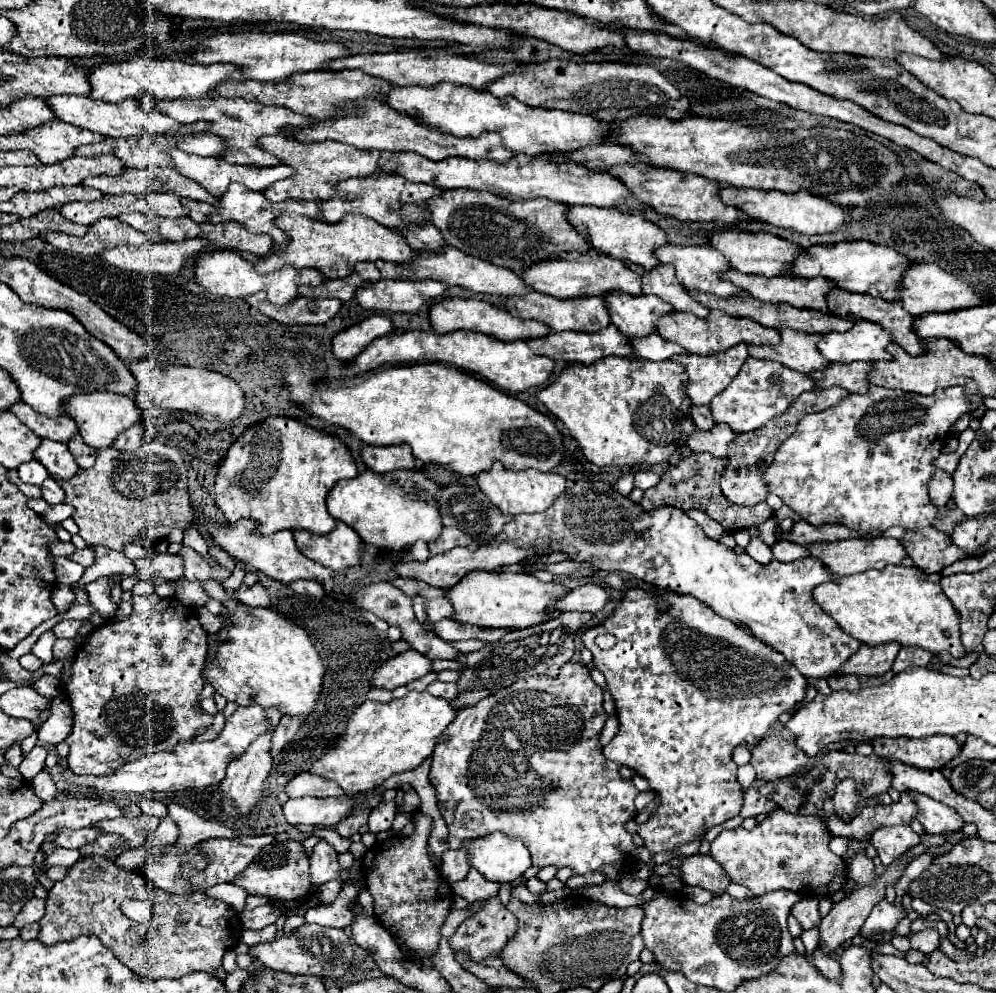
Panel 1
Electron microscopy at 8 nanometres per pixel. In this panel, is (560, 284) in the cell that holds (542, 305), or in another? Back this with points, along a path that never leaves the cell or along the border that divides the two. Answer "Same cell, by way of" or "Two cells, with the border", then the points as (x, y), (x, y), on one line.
Two cells, with the border (530, 290), (538, 291), (539, 293), (547, 294), (548, 296), (553, 296), (560, 300), (571, 300), (573, 297), (580, 296), (603, 296)

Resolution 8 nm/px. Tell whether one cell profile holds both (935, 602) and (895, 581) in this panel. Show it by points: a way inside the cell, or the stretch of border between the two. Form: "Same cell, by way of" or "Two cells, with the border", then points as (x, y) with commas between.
Same cell, by way of (915, 592)

